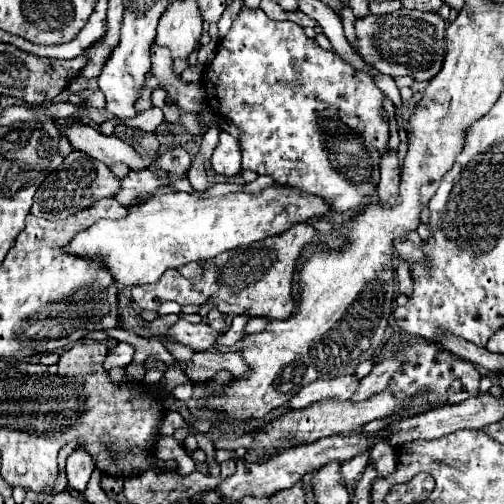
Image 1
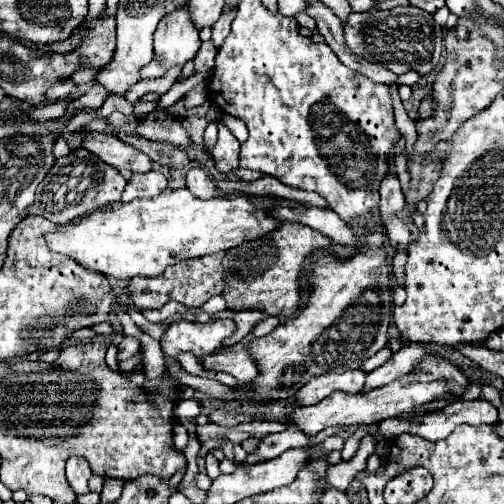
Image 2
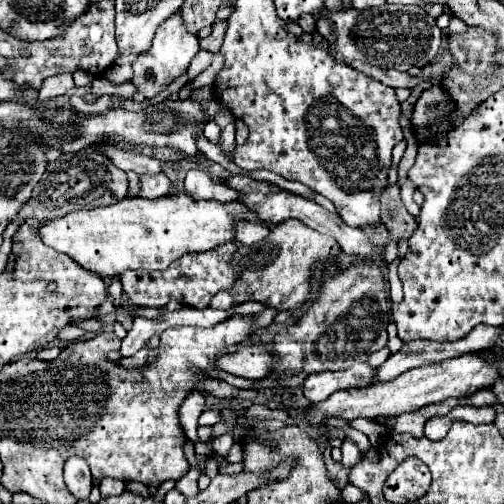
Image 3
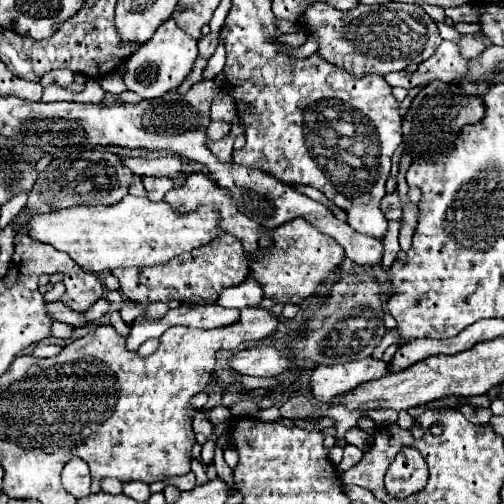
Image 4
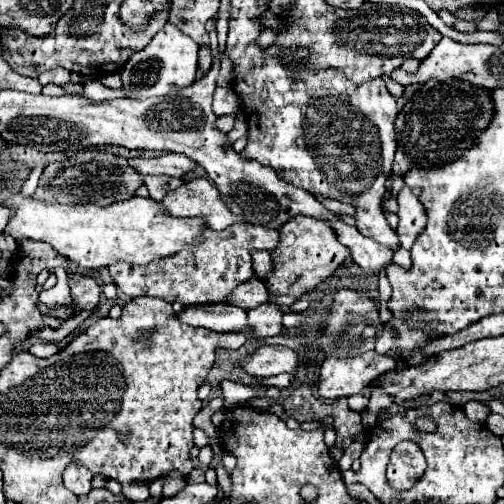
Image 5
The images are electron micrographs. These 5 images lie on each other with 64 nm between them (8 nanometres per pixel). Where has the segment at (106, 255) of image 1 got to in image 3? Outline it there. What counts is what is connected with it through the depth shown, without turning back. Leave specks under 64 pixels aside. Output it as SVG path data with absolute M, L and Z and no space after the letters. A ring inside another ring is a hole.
M178 190L160 200L124 198L112 206L68 212L66 216L46 220L38 228L38 236L46 246L68 254L82 268L100 276L118 276L124 270L164 270L184 254L212 250L234 240L234 220L258 222L240 202L194 202L186 192Z

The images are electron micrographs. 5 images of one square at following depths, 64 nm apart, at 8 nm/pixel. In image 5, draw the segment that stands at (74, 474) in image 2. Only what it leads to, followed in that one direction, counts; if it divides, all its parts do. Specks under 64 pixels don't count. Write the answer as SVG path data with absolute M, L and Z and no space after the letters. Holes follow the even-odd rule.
M70 464L64 470L64 484L76 496L82 496L82 494L90 492L90 480L92 480L92 472L88 468L80 466L80 464Z

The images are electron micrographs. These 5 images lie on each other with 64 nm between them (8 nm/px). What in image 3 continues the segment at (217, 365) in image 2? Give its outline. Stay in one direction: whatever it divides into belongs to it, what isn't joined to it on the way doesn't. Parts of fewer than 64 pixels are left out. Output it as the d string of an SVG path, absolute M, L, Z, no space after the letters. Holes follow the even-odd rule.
M254 344L254 346L242 346L236 352L224 354L216 364L234 376L260 380L272 372L274 356L264 346Z

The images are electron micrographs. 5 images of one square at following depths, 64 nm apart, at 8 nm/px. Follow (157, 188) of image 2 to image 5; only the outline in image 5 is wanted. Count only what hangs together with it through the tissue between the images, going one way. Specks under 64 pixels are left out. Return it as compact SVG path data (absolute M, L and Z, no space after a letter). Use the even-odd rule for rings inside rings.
M144 176L144 184L150 190L150 198L160 202L170 190L176 190L182 186L180 178L172 178L172 176Z

